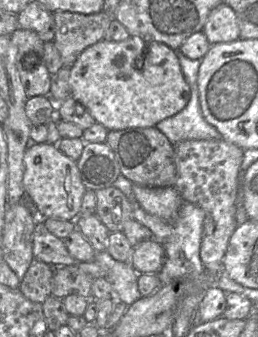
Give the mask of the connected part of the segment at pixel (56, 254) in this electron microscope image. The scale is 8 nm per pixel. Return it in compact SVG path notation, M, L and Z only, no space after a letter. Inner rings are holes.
M38 219L33 231L34 259L53 267L75 264L77 261L70 255L64 240L50 233L42 219Z

